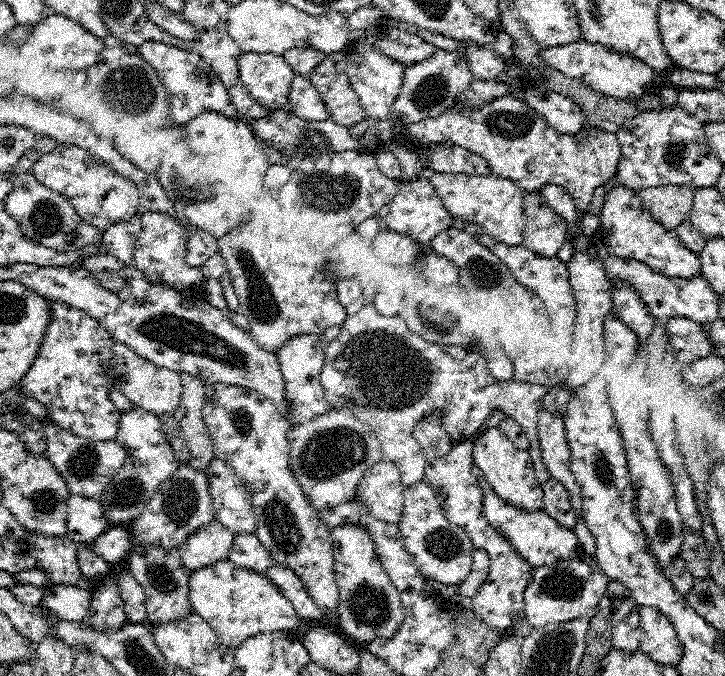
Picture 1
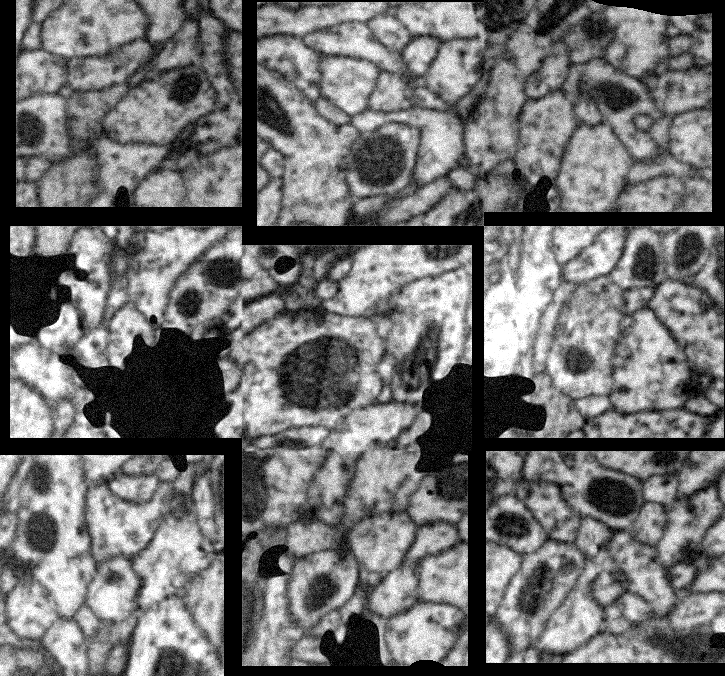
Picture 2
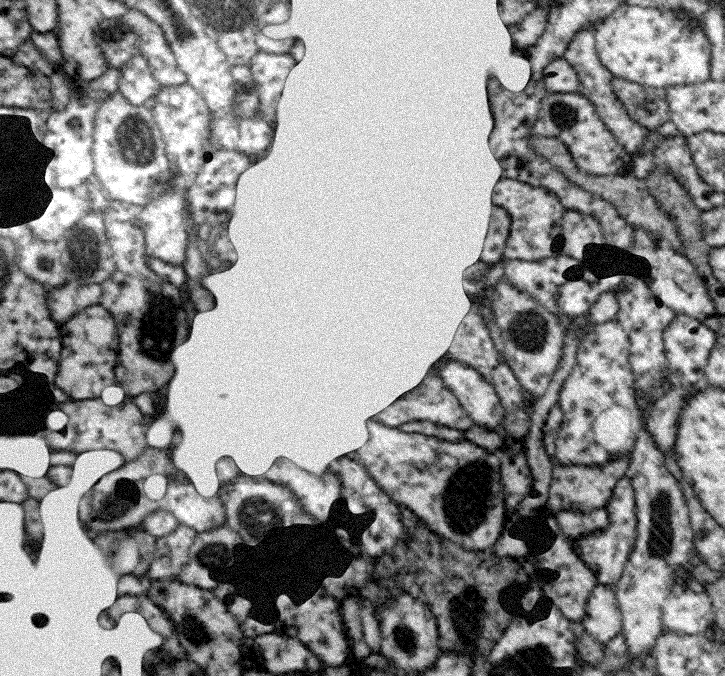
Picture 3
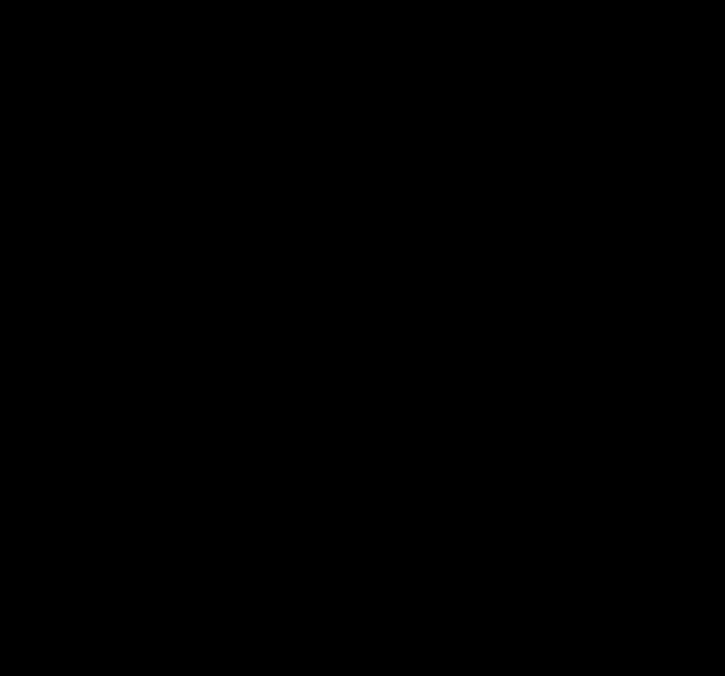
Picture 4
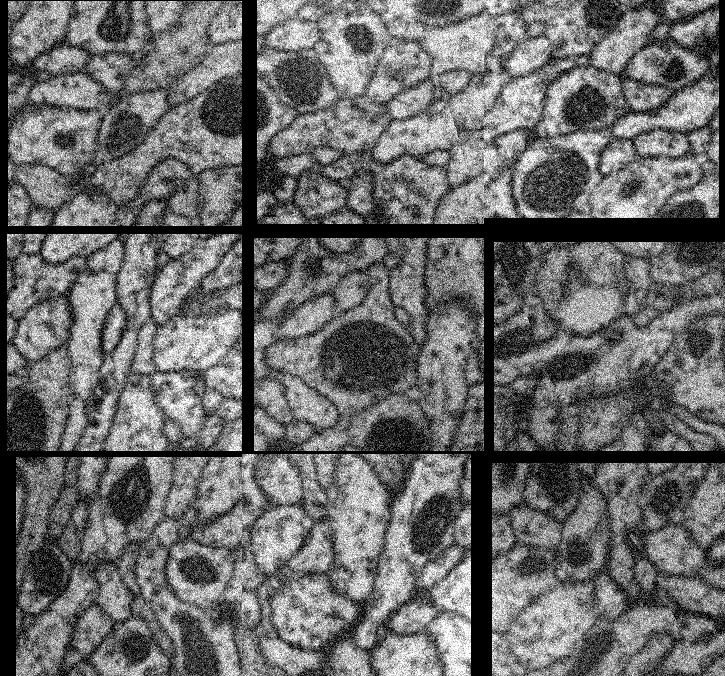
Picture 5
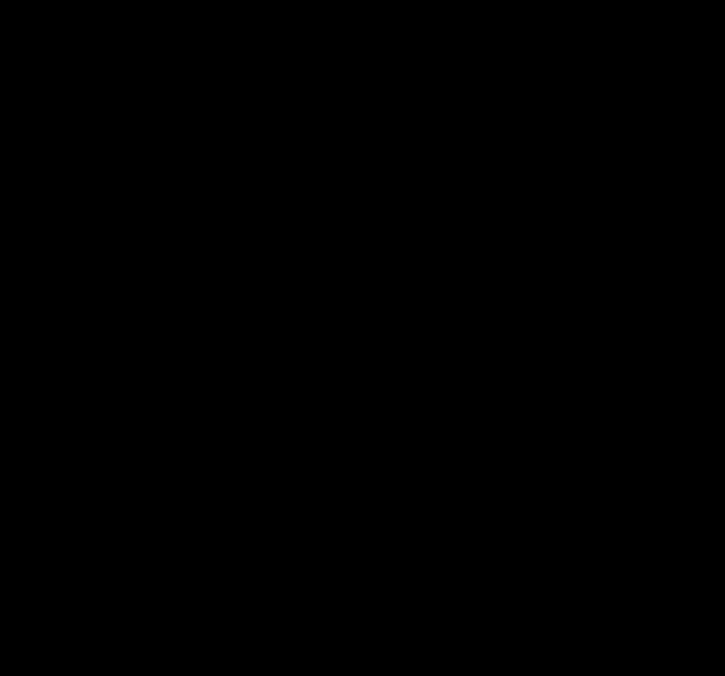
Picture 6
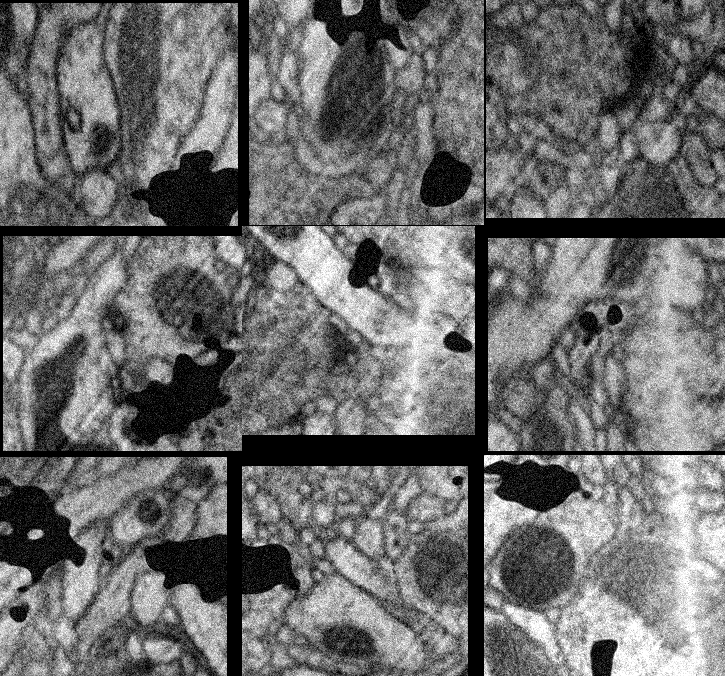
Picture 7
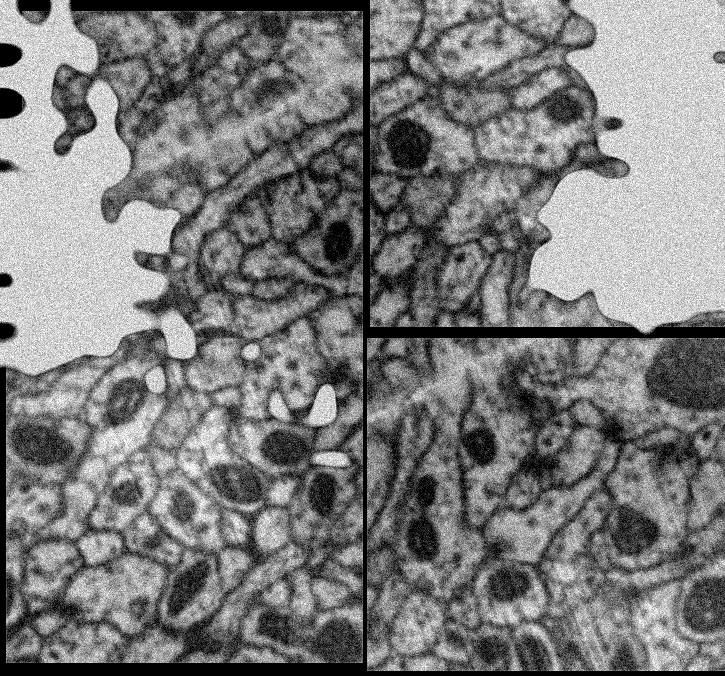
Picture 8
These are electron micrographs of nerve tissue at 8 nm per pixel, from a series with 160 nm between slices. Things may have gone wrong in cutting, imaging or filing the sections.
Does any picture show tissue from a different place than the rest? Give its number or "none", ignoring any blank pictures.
7

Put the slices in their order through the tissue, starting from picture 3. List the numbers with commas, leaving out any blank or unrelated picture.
3, 2, 8, 1, 5

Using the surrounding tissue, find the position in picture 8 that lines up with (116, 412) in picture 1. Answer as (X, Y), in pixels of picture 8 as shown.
(249, 399)

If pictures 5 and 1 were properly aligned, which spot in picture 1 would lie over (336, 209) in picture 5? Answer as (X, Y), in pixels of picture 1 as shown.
(386, 224)

